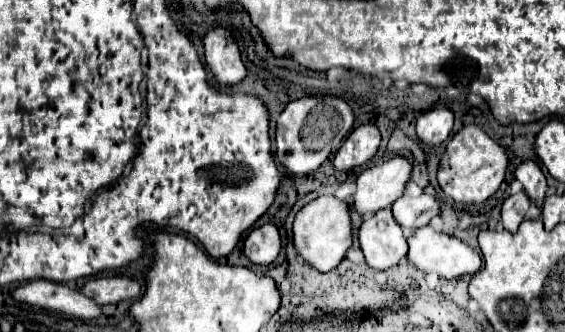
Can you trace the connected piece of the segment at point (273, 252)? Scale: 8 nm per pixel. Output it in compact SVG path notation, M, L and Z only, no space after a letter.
M275 224L253 230L245 240L245 256L253 264L271 264L281 252L281 234Z

